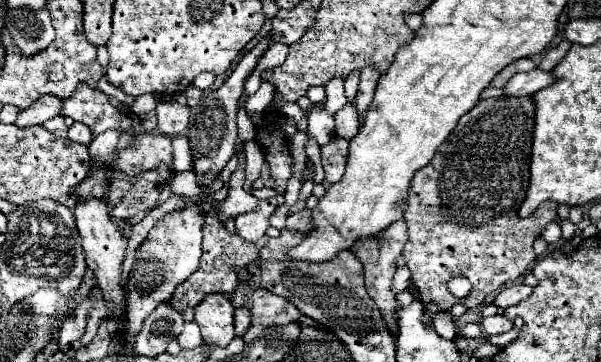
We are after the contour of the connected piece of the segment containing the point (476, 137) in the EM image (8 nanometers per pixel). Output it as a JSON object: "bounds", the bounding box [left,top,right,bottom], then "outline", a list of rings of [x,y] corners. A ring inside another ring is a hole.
{"bounds":[404,96,558,310],"outline":[[[498,96],[498,98],[486,98],[486,100],[480,100],[468,114],[464,114],[458,122],[458,126],[452,130],[452,134],[446,138],[446,142],[438,148],[436,156],[432,158],[432,162],[424,168],[420,168],[416,174],[414,174],[414,180],[412,180],[412,188],[410,188],[410,198],[408,198],[408,206],[406,206],[406,212],[404,212],[404,218],[406,218],[406,224],[408,224],[408,244],[404,246],[404,260],[406,260],[406,266],[410,268],[412,272],[412,284],[414,288],[418,290],[420,294],[420,300],[422,304],[430,306],[430,304],[436,304],[440,310],[450,310],[452,306],[456,304],[464,304],[468,308],[476,308],[480,306],[488,294],[496,292],[502,284],[506,282],[514,282],[518,276],[526,274],[530,264],[536,260],[536,254],[532,250],[532,244],[536,238],[540,238],[540,234],[544,232],[546,224],[556,220],[558,218],[557,208],[558,205],[552,201],[543,202],[534,212],[534,214],[528,216],[528,218],[518,218],[518,206],[524,202],[524,194],[526,194],[526,186],[528,186],[528,180],[530,180],[530,134],[532,134],[532,128],[534,128],[534,106],[530,102],[530,98],[510,98],[510,96]],[[458,276],[464,276],[470,280],[472,284],[472,292],[466,296],[466,298],[458,298],[454,296],[450,290],[448,290],[448,280],[452,278],[458,278]]]}

